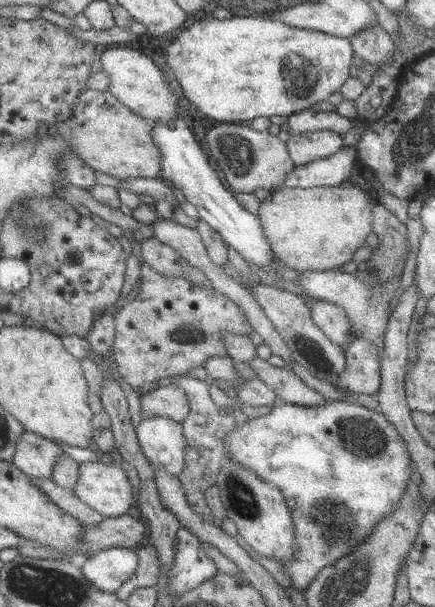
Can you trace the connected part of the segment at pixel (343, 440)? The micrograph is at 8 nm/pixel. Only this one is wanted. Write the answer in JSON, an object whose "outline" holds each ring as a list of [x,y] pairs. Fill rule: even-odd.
{"outline":[[[340,398],[328,399],[325,403],[314,406],[300,406],[279,401],[271,408],[271,412],[264,416],[258,416],[255,419],[248,419],[242,426],[236,426],[236,429],[229,434],[227,438],[226,450],[230,458],[246,468],[246,470],[254,471],[256,476],[266,482],[272,482],[276,488],[282,488],[282,494],[286,492],[286,500],[290,500],[288,504],[292,523],[294,524],[294,540],[293,548],[296,551],[289,561],[282,561],[281,566],[284,574],[289,577],[290,587],[297,591],[305,590],[311,580],[320,572],[321,568],[334,564],[342,556],[346,556],[355,546],[358,546],[374,529],[374,525],[378,521],[384,519],[386,515],[396,511],[398,501],[405,493],[406,487],[410,484],[410,467],[412,466],[410,456],[406,452],[406,443],[397,428],[388,422],[388,419],[376,409],[369,410],[356,402],[341,401]]]}

